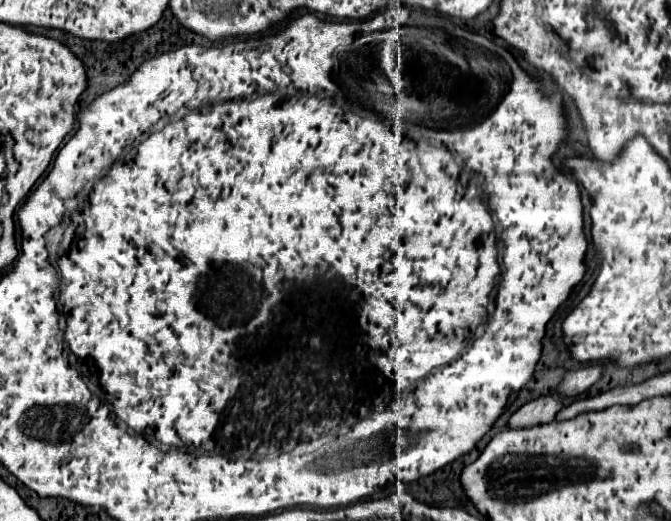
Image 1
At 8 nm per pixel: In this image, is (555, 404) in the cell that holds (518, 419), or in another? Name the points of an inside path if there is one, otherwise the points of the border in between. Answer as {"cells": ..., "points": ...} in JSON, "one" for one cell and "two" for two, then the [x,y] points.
{"cells":"one","points":[[529,418]]}

